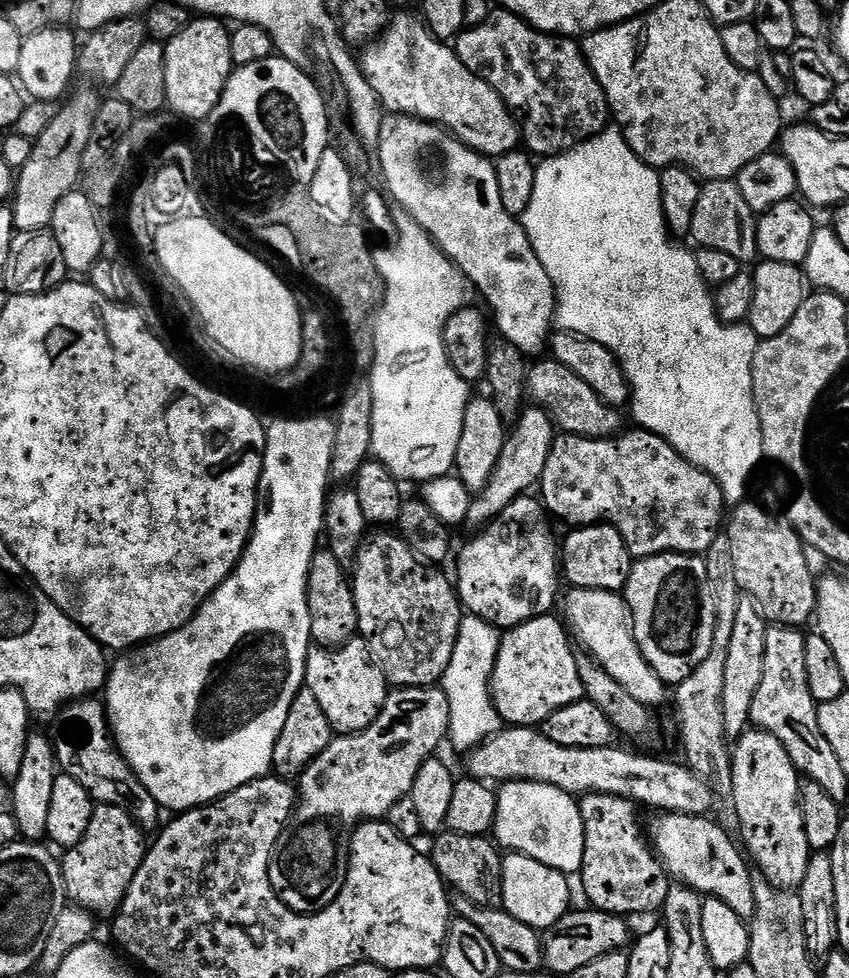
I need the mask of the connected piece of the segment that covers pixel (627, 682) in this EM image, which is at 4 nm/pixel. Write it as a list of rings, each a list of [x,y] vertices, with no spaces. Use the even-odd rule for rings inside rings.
[[[569,587],[568,597],[563,597],[564,616],[567,627],[574,637],[575,643],[580,644],[587,655],[592,656],[606,670],[618,686],[638,702],[655,706],[664,700],[666,685],[654,674],[654,670],[646,662],[646,658],[640,653],[638,642],[632,633],[632,614],[628,611],[628,604],[623,595],[618,592],[606,590],[582,590],[581,588]]]

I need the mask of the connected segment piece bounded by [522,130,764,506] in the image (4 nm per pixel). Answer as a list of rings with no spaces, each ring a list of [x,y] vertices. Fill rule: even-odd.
[[[605,130],[581,140],[569,152],[561,152],[559,156],[550,156],[541,159],[536,165],[534,178],[534,198],[530,198],[530,206],[526,206],[522,217],[524,233],[528,236],[530,246],[542,262],[548,280],[552,283],[554,293],[554,320],[563,331],[574,336],[581,336],[587,340],[598,342],[614,354],[619,362],[620,369],[628,378],[630,389],[630,409],[632,416],[637,420],[639,427],[646,432],[652,432],[669,444],[679,454],[685,456],[690,463],[698,466],[703,472],[708,472],[716,479],[720,494],[725,505],[735,506],[745,499],[748,492],[748,483],[756,472],[756,467],[764,460],[762,450],[762,430],[759,428],[758,414],[755,412],[752,401],[751,362],[756,353],[758,338],[753,334],[747,323],[723,324],[716,317],[716,307],[712,304],[712,292],[709,285],[698,274],[698,262],[695,251],[687,252],[679,248],[668,231],[668,223],[662,214],[662,190],[660,189],[660,173],[638,154],[626,141],[619,131]]]

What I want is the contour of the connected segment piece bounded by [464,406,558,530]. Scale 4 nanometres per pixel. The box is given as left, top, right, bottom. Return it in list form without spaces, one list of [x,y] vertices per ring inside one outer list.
[[[525,407],[511,425],[502,446],[502,454],[498,458],[498,466],[494,466],[494,474],[483,492],[473,499],[464,524],[472,527],[472,530],[487,528],[502,514],[502,510],[506,510],[506,506],[510,506],[510,502],[531,493],[539,485],[542,474],[546,470],[546,458],[550,458],[552,441],[557,435],[554,422],[549,419],[548,413],[543,408]]]

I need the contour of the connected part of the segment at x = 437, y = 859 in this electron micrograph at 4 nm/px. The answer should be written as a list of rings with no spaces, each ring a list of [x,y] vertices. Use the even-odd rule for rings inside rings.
[[[444,830],[433,840],[436,841],[432,844],[432,852],[430,851],[431,862],[444,879],[445,885],[456,896],[465,896],[483,908],[501,907],[504,862],[497,845],[488,836],[471,836]]]

